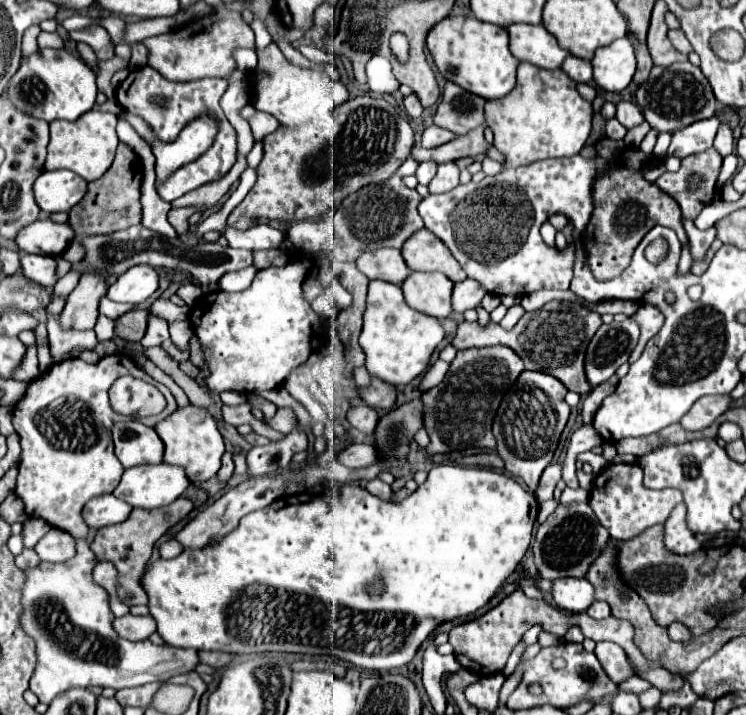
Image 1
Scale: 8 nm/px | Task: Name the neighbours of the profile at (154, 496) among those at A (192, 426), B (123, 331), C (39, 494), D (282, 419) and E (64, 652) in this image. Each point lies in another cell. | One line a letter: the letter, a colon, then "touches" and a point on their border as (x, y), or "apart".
A: touches (181, 467)
B: apart
C: touches (119, 481)
D: apart
E: apart

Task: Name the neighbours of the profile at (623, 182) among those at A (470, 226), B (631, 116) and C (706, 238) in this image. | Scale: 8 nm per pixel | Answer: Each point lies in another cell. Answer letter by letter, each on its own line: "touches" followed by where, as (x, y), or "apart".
A: touches (591, 195)
B: apart
C: touches (683, 229)

